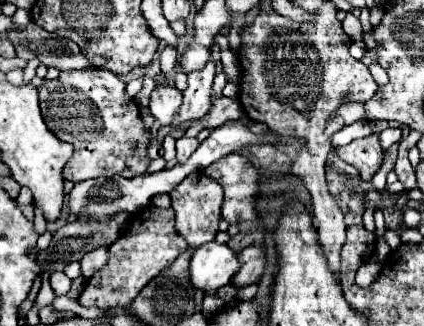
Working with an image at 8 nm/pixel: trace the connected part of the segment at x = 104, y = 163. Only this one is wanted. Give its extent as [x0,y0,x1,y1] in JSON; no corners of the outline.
[39,70,151,182]

